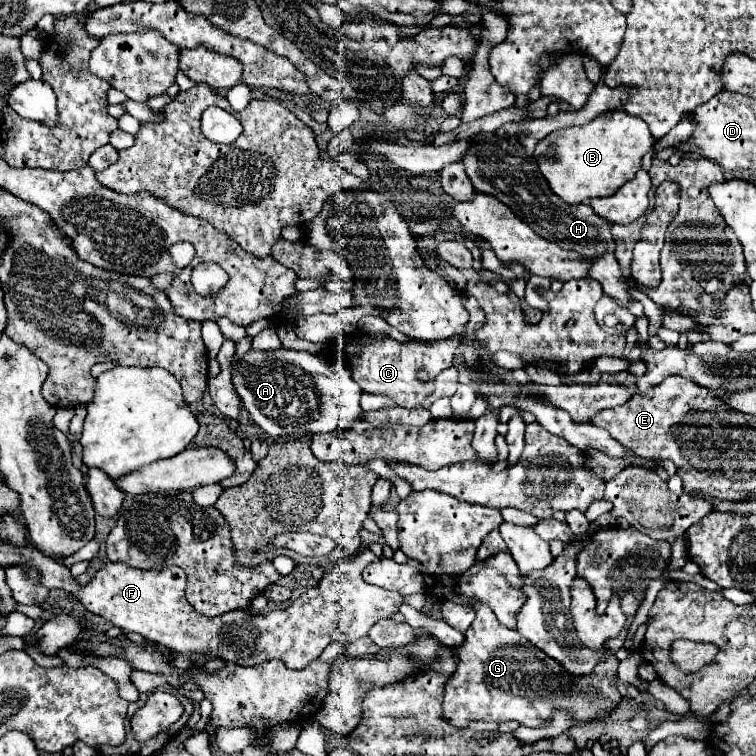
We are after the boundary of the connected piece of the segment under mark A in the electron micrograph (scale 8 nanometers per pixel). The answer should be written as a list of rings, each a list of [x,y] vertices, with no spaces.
[[[249,350],[241,362],[233,364],[233,384],[255,424],[273,438],[337,432],[337,428],[351,428],[363,416],[359,406],[363,392],[357,390],[351,374],[341,364],[309,352]]]

